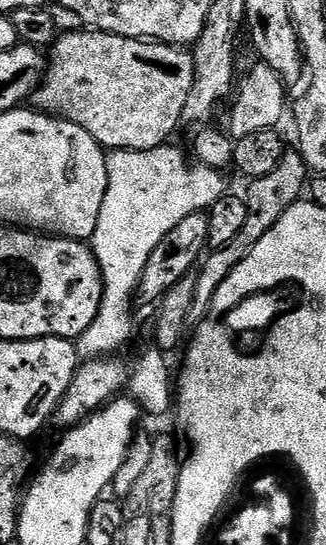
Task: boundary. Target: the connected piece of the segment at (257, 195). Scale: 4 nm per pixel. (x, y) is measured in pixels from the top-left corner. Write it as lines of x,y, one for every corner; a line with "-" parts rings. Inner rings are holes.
288,149
285,150
278,169
273,169
272,172
251,180
247,184
249,187
248,195
246,194
248,204
246,225
242,225
242,233
238,233
238,237
234,237
234,241
230,241
230,245
215,248
199,264
191,320
199,321
209,318
214,293
218,293
218,285
222,285
222,281
226,281
226,277
230,277
232,270
248,256
250,249
254,249
254,245
258,245
258,241
262,241
262,237
266,237
266,233
270,233
270,229
274,229
274,225
278,225
278,217
282,217
282,213
286,213
286,209
290,209
290,205
301,202
303,195
300,194
303,191
305,194
309,183
310,168
308,162
299,150

